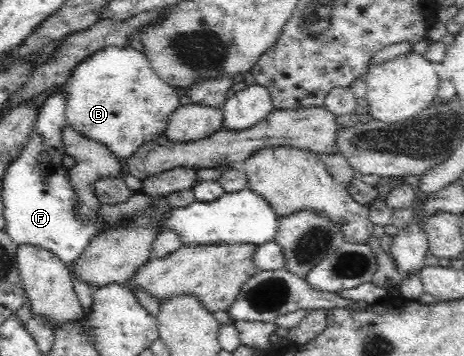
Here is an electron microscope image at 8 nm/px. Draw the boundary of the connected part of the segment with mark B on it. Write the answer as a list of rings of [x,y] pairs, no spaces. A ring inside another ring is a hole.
[[[107,47],[107,49],[96,51],[95,54],[84,59],[83,62],[77,64],[77,67],[73,69],[71,77],[65,82],[65,117],[67,123],[75,131],[79,131],[81,135],[88,136],[89,139],[96,139],[99,143],[103,143],[112,151],[113,155],[116,155],[118,159],[127,160],[134,151],[137,151],[138,147],[141,147],[143,143],[149,143],[153,139],[157,139],[157,136],[164,135],[166,130],[168,119],[171,113],[179,107],[179,95],[172,85],[166,84],[158,75],[157,72],[150,66],[149,60],[146,58],[144,52],[141,52],[133,47]]]

